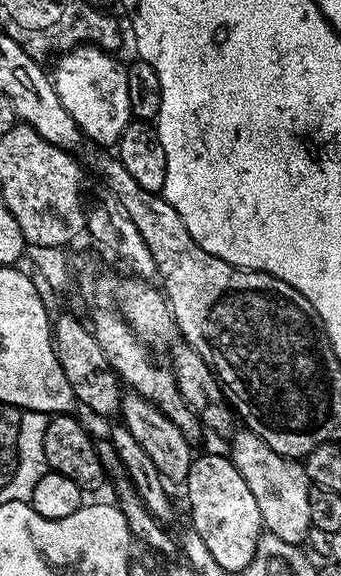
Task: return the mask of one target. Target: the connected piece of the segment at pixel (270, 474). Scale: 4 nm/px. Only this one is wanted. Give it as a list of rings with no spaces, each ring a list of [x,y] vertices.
[[[241,431],[234,439],[231,460],[239,475],[243,475],[251,495],[255,495],[255,503],[259,503],[262,526],[275,535],[275,539],[283,539],[283,543],[304,546],[313,528],[309,499],[311,482],[304,464],[292,457],[279,455],[263,439],[259,439],[259,435],[248,431]]]

